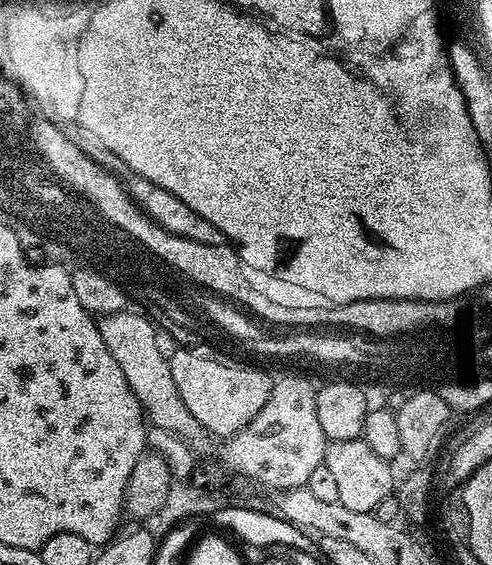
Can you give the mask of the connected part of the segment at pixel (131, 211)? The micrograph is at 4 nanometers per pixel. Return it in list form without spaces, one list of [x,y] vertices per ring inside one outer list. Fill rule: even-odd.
[[[53,127],[44,132],[44,142],[46,152],[51,160],[51,164],[63,178],[74,183],[78,190],[83,194],[90,195],[94,202],[98,203],[102,211],[106,212],[114,222],[119,226],[126,227],[129,235],[141,235],[146,246],[151,250],[158,251],[159,255],[166,256],[171,263],[177,264],[182,270],[187,271],[192,276],[192,281],[200,287],[206,288],[214,294],[221,296],[225,300],[233,300],[240,295],[243,287],[241,276],[238,274],[237,263],[234,262],[234,256],[230,253],[230,246],[221,247],[220,245],[200,245],[200,241],[188,241],[179,235],[173,235],[170,231],[163,231],[156,220],[150,218],[145,210],[128,194],[123,193],[120,188],[120,182],[110,171],[106,171],[92,160],[86,153],[80,153],[75,146],[70,146],[70,142],[62,139]]]

